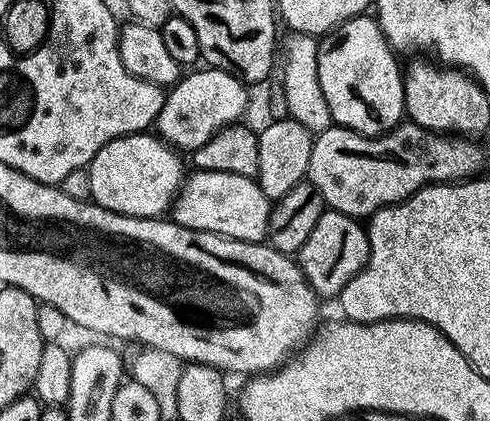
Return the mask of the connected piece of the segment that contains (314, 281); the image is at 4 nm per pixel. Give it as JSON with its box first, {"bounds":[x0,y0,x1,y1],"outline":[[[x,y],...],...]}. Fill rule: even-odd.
{"bounds":[297,210,371,298],"outline":[[[324,210],[321,218],[317,218],[317,226],[313,226],[313,234],[305,238],[305,246],[301,246],[297,254],[297,267],[303,271],[303,277],[307,279],[316,296],[335,298],[367,266],[370,256],[371,241],[366,227],[356,217]]]}

